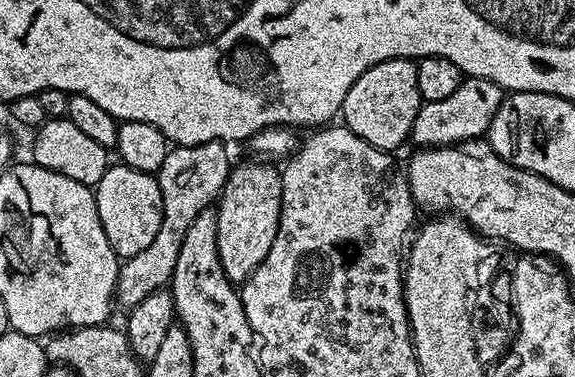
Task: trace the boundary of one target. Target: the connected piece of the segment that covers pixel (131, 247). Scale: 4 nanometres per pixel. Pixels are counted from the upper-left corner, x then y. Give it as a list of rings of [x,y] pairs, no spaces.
[[[112,164],[94,188],[94,193],[104,235],[106,240],[110,240],[110,248],[114,248],[117,258],[133,258],[138,256],[138,252],[150,248],[164,219],[162,192],[159,181],[153,175],[123,164]]]

